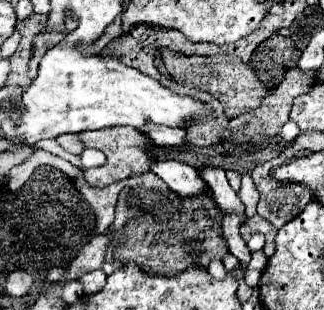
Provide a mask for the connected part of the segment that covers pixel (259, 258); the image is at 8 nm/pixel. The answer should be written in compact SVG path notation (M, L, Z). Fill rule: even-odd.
M263 251L252 254L252 258L246 268L246 271L263 271L266 268L268 257Z

